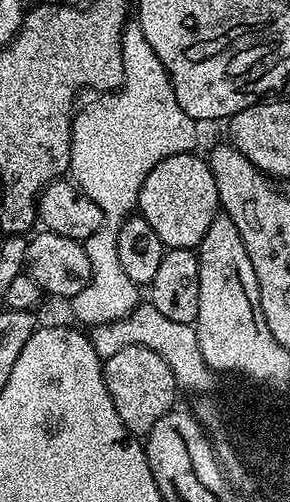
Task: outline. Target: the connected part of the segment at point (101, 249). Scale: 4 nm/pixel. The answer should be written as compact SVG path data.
M129 25L125 28L125 34L121 37L121 48L123 49L123 73L124 81L121 82L116 94L109 93L104 96L101 103L101 111L89 111L86 115L81 113L74 114L73 132L69 142L69 171L71 172L72 182L77 184L79 190L105 215L105 226L95 229L91 237L83 240L87 261L91 261L91 281L81 292L74 295L71 300L73 315L78 319L78 324L92 329L119 321L127 317L142 302L143 295L139 292L139 284L131 281L127 273L123 273L123 264L119 262L119 245L117 244L117 228L134 214L137 206L137 198L141 192L141 186L145 180L145 175L159 165L167 157L175 157L179 153L190 153L197 143L198 124L179 105L175 97L175 89L169 80L167 69L159 57L155 57L155 49L147 45L147 37L143 37L143 29L139 25Z

